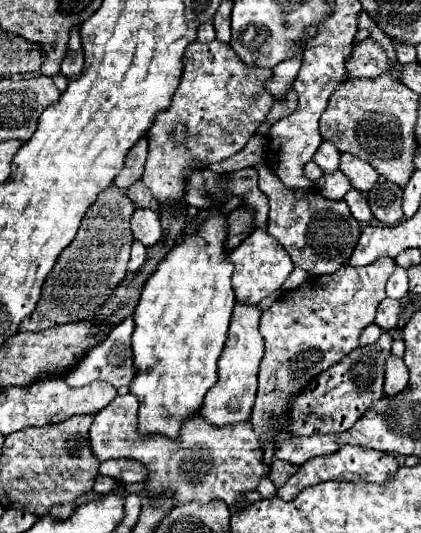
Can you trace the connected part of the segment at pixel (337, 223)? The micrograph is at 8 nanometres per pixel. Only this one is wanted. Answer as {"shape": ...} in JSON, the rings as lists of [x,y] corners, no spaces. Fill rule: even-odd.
{"shape":[[[256,165],[256,171],[260,175],[258,187],[270,203],[266,231],[276,237],[278,243],[288,251],[296,267],[314,271],[316,275],[336,273],[352,255],[362,233],[346,201],[326,199],[322,193],[316,193],[316,189],[286,189],[276,173],[272,173],[272,169],[266,165]]]}

